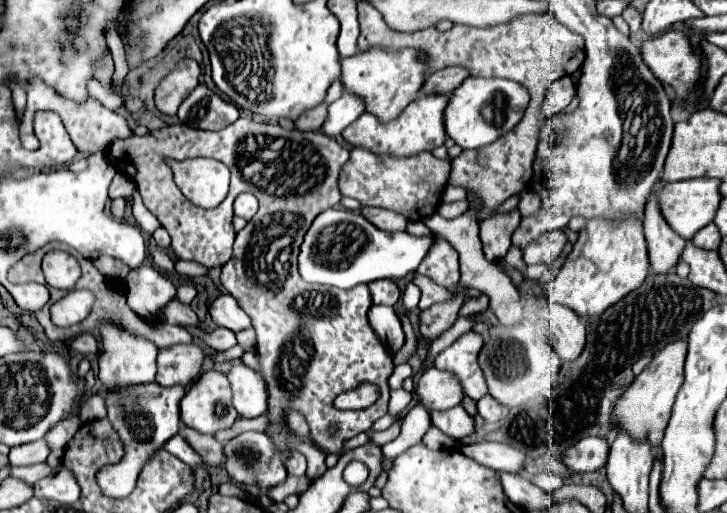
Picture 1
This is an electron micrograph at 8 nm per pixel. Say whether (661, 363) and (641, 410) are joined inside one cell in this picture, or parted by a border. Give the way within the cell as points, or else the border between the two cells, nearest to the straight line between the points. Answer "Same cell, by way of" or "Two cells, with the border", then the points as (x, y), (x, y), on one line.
Same cell, by way of (651, 387)

